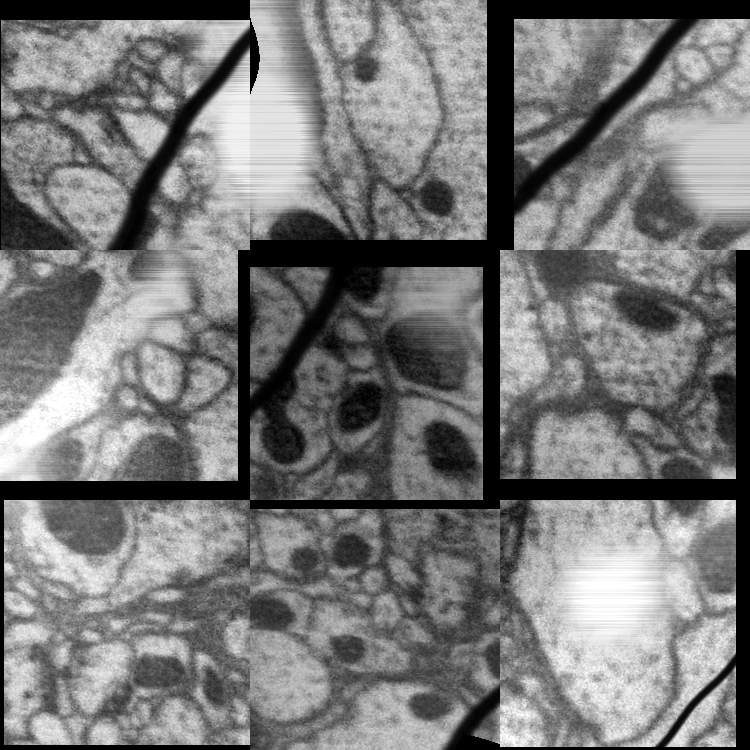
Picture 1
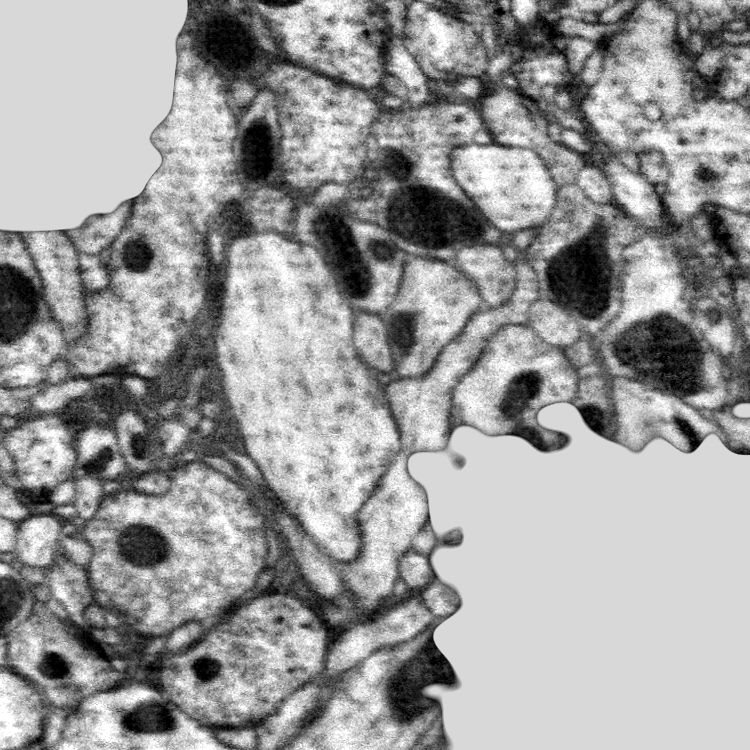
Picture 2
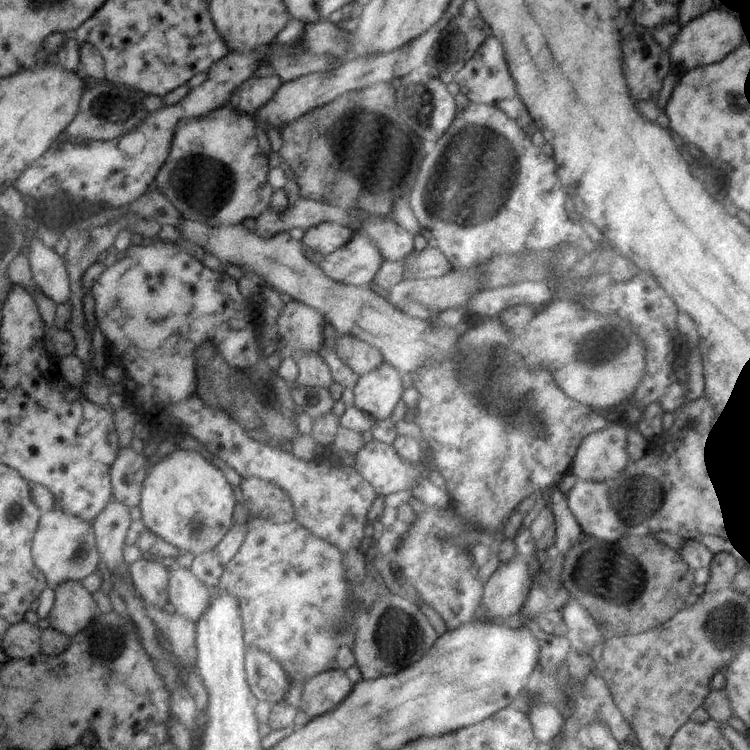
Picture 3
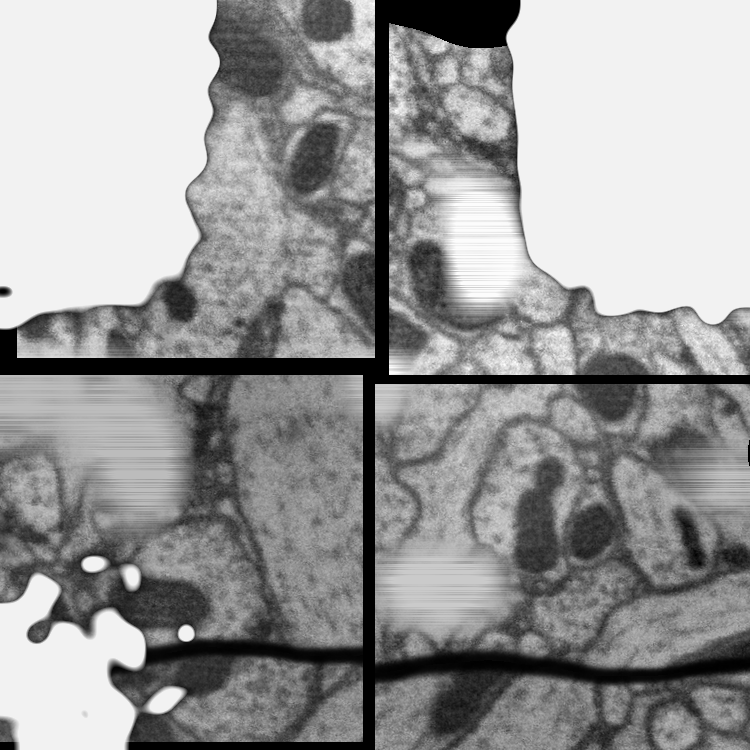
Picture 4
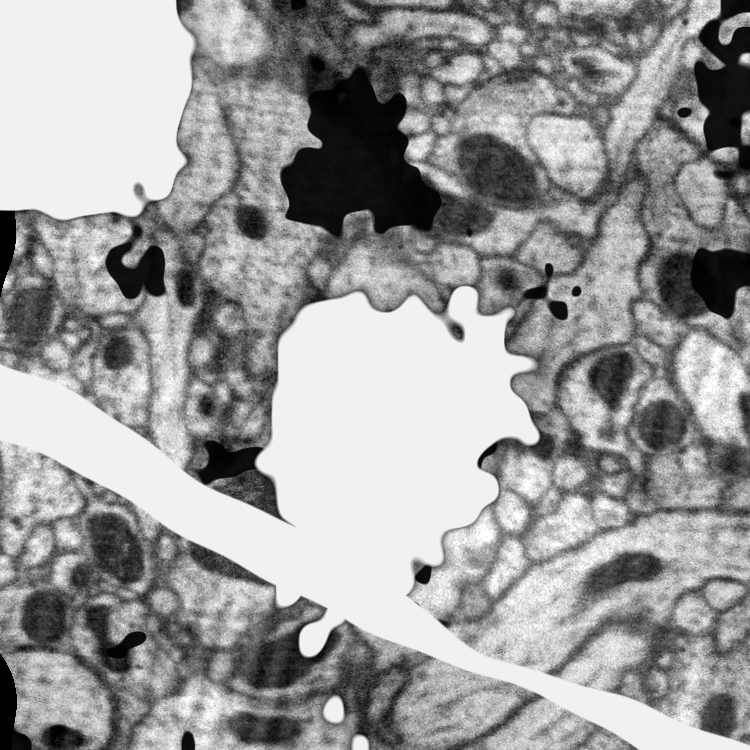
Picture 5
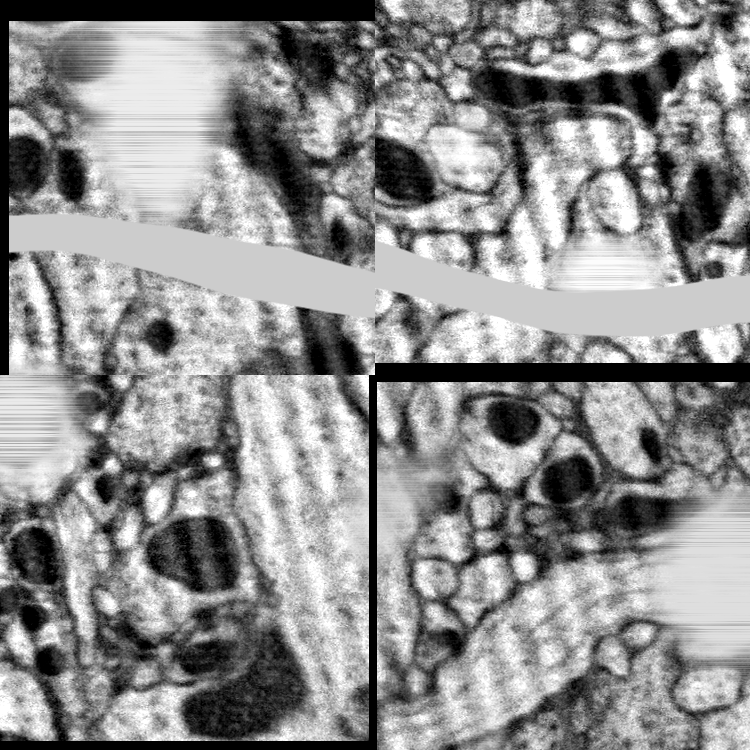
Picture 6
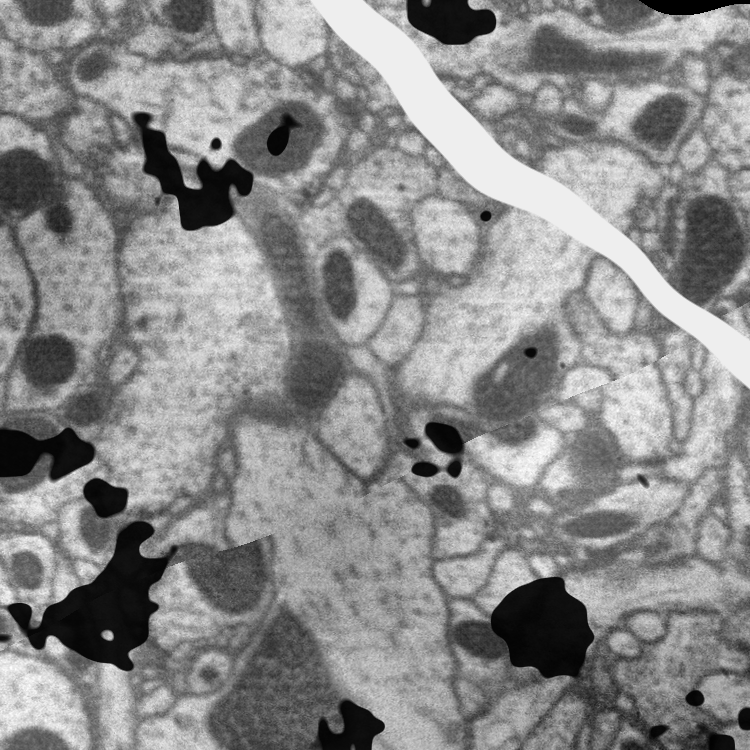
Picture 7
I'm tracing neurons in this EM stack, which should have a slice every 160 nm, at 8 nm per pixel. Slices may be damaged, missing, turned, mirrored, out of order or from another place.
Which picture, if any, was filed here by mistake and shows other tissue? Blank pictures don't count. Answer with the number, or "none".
3

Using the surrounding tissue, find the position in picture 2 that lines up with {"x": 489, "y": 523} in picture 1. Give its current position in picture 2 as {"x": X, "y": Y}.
{"x": 180, "y": 537}

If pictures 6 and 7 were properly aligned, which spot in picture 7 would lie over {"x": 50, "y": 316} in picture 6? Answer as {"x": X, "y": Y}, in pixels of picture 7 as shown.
{"x": 34, "y": 300}

